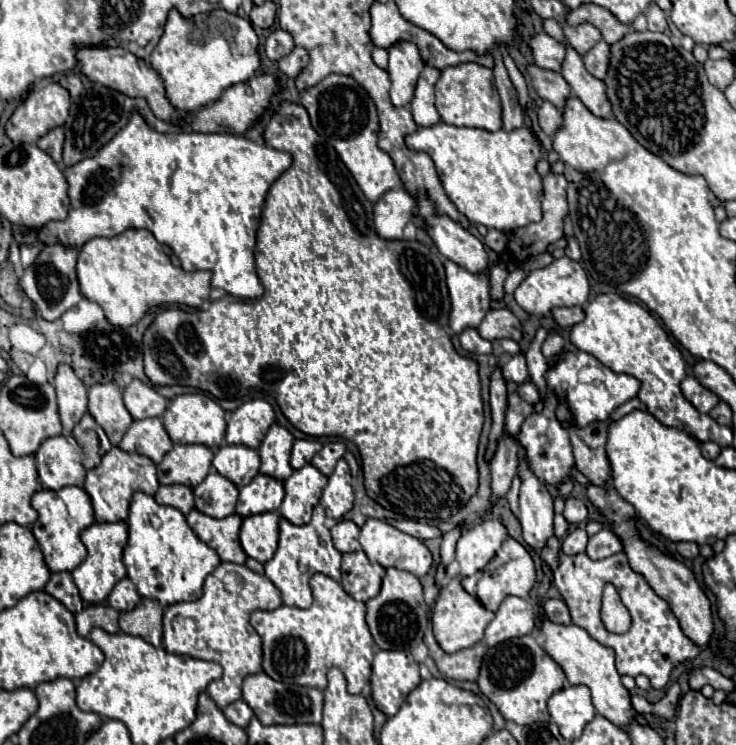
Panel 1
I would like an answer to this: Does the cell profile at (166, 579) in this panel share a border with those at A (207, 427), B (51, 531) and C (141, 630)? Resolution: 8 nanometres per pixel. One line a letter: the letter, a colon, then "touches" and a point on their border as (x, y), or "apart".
A: apart
B: apart
C: touches (153, 599)

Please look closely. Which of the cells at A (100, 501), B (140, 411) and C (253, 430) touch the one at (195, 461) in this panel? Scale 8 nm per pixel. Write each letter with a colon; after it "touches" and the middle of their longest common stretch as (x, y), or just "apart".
A: touches (157, 476)
B: apart
C: apart

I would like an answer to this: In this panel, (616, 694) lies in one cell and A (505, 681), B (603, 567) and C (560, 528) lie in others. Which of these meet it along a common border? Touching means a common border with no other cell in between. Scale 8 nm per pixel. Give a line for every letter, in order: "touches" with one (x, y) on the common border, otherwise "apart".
A: touches (554, 661)
B: touches (601, 645)
C: apart

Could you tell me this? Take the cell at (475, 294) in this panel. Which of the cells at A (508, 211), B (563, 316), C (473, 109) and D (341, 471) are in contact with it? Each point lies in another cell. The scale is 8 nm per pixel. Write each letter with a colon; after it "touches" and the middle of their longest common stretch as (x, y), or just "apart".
A: apart
B: apart
C: apart
D: apart

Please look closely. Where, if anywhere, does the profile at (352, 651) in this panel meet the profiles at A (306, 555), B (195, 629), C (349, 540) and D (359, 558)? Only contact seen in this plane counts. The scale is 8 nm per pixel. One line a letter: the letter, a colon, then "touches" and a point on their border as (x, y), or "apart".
A: touches (311, 590)
B: touches (258, 633)
C: apart
D: touches (349, 594)

